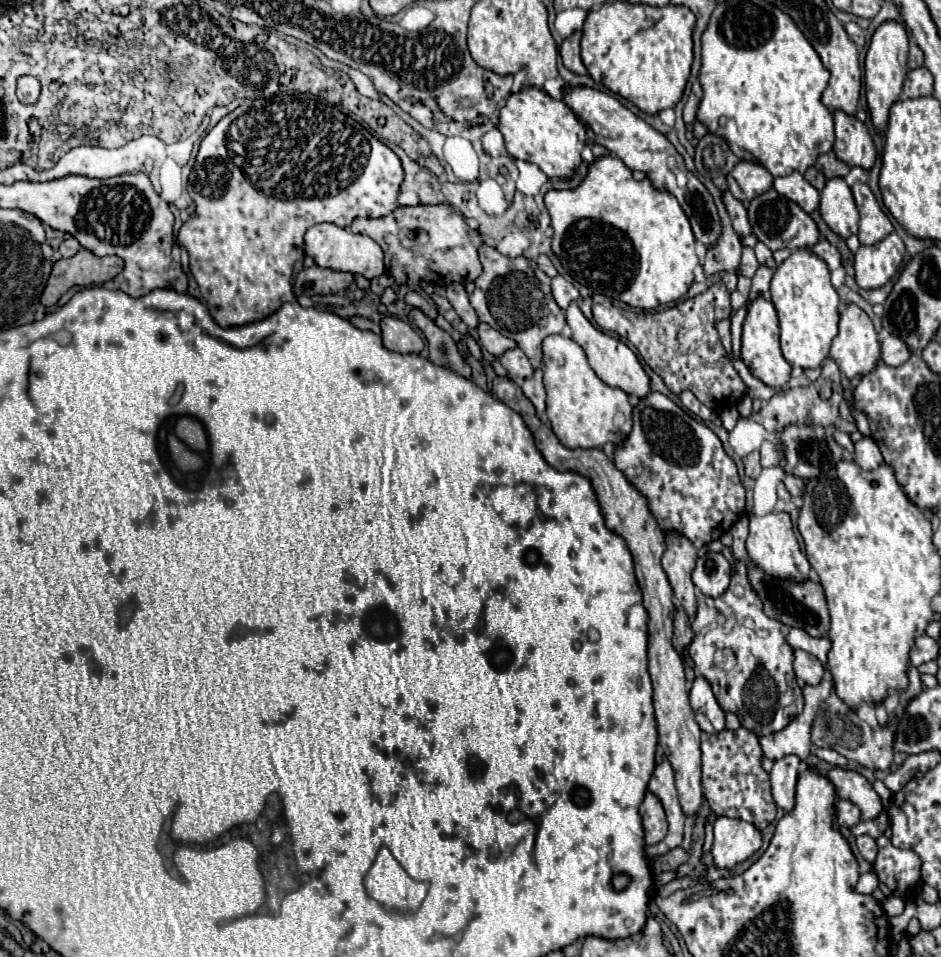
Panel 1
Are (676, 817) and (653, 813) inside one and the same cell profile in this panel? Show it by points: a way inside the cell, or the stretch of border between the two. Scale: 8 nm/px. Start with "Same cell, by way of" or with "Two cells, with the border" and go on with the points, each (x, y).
Two cells, with the border (646, 845), (653, 846), (661, 842), (666, 837), (669, 828), (662, 802), (660, 802), (658, 796), (648, 789)

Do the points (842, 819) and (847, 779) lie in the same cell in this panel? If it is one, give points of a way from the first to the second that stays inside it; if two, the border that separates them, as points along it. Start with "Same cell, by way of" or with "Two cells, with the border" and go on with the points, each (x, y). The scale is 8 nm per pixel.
Two cells, with the border (837, 799), (849, 800), (850, 802), (852, 802), (852, 804), (855, 804), (860, 809), (861, 821)

